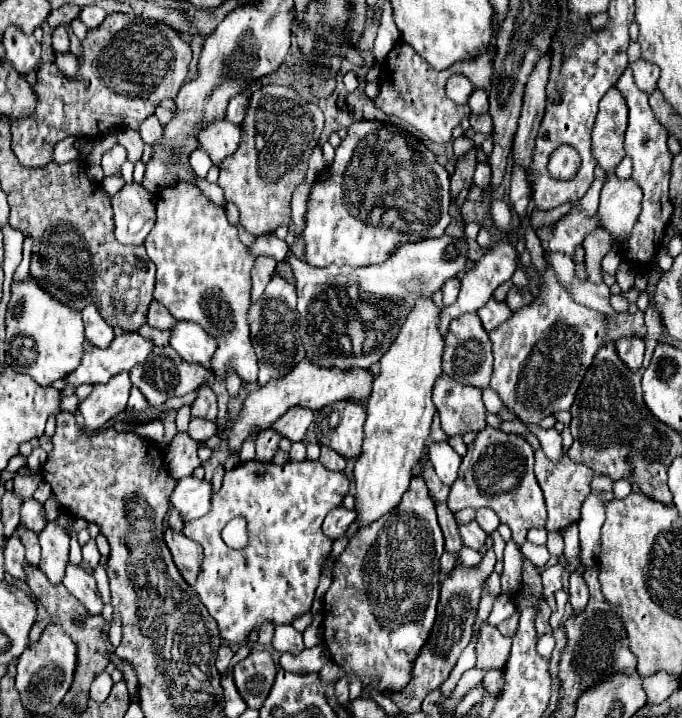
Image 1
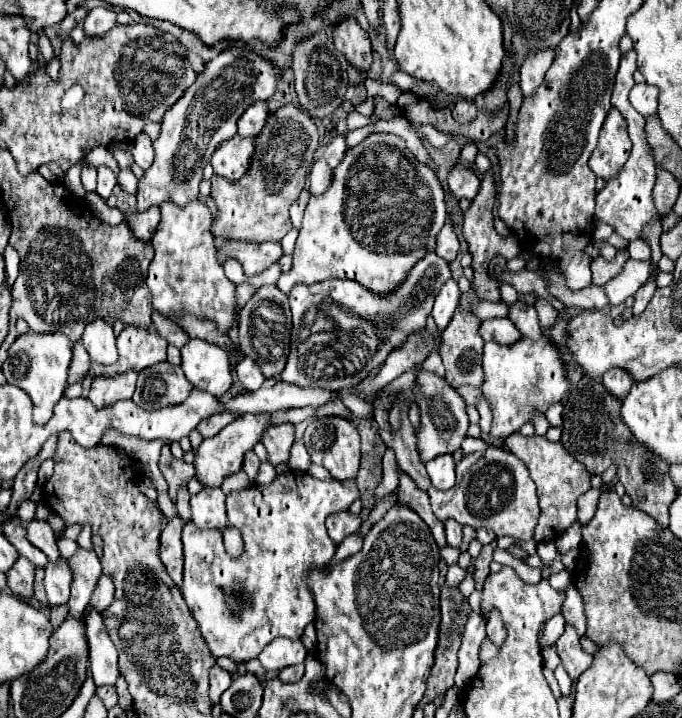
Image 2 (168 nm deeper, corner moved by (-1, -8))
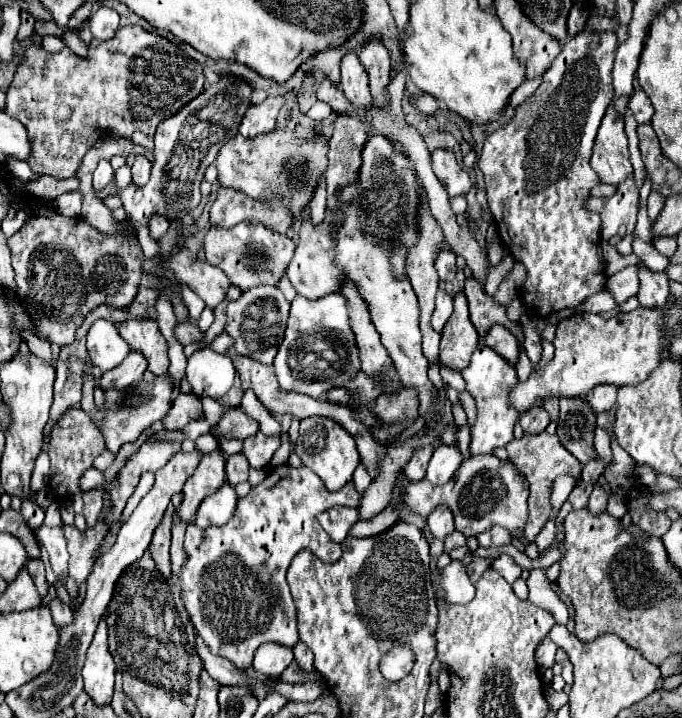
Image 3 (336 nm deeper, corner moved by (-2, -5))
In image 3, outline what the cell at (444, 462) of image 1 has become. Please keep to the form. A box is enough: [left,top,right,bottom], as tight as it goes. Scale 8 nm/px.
[426,445,462,485]

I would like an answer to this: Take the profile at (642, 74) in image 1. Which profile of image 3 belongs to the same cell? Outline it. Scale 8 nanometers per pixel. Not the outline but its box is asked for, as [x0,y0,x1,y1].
[630,89,654,123]

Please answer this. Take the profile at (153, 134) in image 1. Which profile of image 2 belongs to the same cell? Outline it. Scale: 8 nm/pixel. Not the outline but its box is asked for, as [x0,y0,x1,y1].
[131,134,153,170]

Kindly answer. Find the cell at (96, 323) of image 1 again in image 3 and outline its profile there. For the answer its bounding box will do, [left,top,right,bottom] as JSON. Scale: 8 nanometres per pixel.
[86,319,130,373]

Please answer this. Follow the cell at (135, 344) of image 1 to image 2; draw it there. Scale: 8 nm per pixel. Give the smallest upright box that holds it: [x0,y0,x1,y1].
[89,326,167,376]

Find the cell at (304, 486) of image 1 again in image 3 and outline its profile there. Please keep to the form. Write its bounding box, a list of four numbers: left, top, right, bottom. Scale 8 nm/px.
[178,465,360,669]

